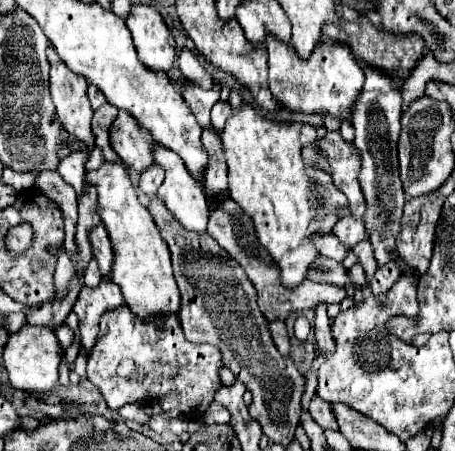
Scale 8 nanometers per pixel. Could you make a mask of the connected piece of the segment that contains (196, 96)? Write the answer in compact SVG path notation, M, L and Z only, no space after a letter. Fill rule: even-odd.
M182 82L182 96L196 120L202 126L210 126L210 110L220 98L220 84L212 84L212 88L202 88L192 82Z

